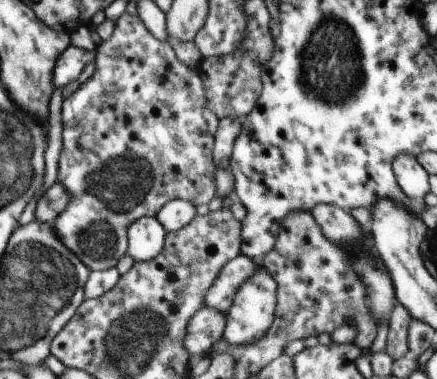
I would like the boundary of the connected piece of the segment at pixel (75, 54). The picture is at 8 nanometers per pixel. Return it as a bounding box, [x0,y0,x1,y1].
[53,46,95,88]

